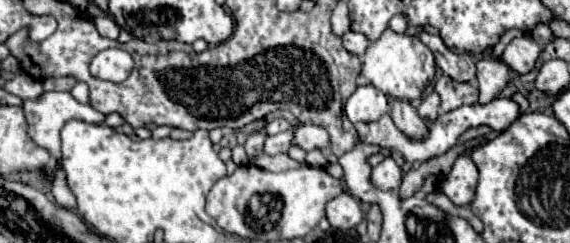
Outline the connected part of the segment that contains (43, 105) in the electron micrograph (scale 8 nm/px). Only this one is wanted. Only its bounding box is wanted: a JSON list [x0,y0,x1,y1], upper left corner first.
[23,92,103,158]

